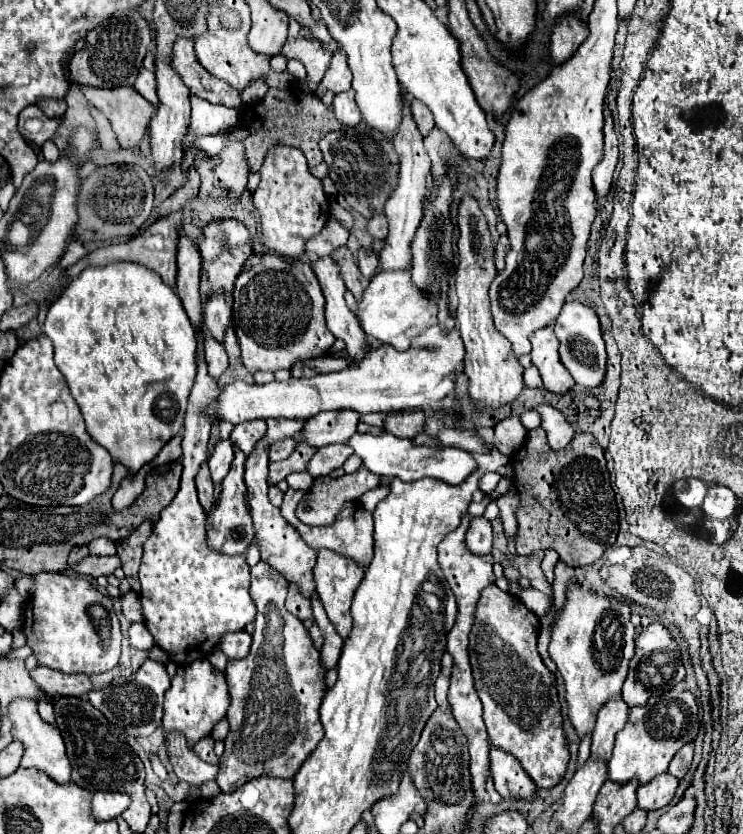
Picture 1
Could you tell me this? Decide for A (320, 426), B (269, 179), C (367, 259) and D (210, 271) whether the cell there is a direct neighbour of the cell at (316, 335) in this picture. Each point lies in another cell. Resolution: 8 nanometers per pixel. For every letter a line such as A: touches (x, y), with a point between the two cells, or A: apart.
A: apart
B: touches (285, 256)
C: apart
D: touches (234, 284)

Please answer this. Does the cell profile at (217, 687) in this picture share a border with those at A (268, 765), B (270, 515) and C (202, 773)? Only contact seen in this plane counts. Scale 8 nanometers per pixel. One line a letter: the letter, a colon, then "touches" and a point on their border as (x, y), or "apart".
A: touches (228, 694)
B: apart
C: touches (183, 735)

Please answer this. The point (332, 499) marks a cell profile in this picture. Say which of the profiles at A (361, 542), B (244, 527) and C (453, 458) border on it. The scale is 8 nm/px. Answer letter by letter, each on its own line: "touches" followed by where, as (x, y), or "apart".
A: touches (320, 525)
B: apart
C: touches (371, 471)

